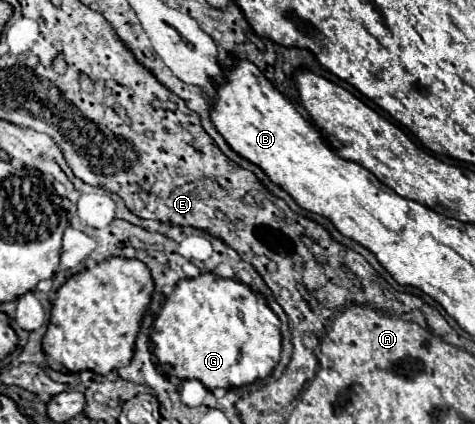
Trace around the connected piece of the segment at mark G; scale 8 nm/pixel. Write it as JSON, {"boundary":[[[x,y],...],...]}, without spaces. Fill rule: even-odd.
{"boundary":[[[203,273],[195,279],[183,279],[167,297],[151,331],[153,353],[165,375],[177,379],[197,379],[207,389],[241,387],[257,379],[267,379],[281,357],[279,319],[247,285],[235,279],[223,279],[213,273]]]}

